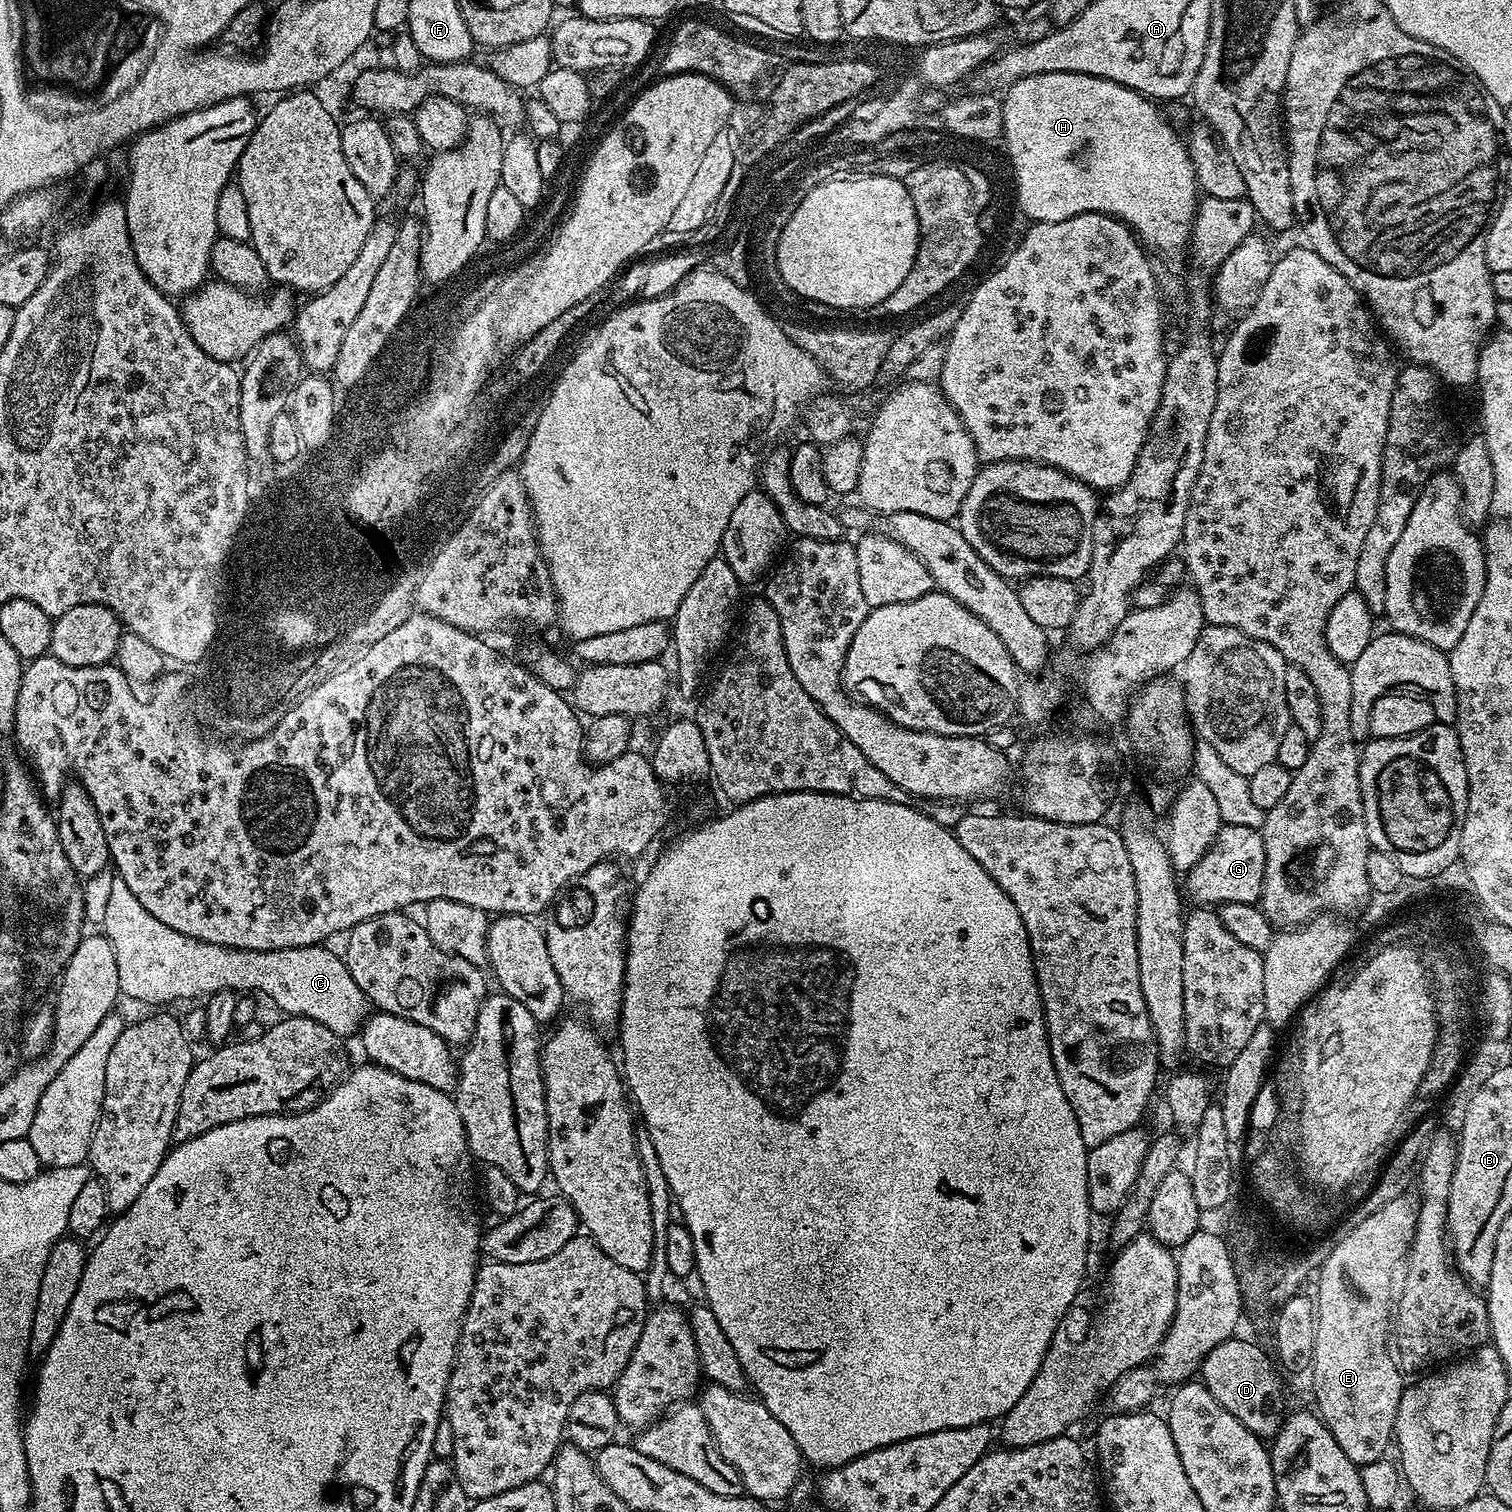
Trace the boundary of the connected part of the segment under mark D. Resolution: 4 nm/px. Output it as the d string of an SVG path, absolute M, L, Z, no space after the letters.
M1233 1338L1214 1346L1214 1350L1206 1354L1204 1363L1200 1365L1198 1376L1217 1402L1230 1414L1236 1415L1243 1426L1258 1437L1271 1438L1276 1435L1286 1415L1281 1373L1274 1367L1271 1355L1268 1357L1258 1345L1240 1339Z

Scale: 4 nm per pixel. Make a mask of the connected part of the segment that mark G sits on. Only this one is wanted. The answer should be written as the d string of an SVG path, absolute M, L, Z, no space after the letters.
M1221 823L1218 834L1202 858L1186 873L1182 888L1196 906L1219 906L1226 903L1256 904L1262 894L1266 870L1264 837L1248 824Z

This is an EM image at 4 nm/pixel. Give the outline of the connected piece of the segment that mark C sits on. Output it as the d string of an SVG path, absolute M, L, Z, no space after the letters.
M119 878L113 879L113 884L108 888L108 897L102 905L102 912L108 916L108 927L102 930L110 942L110 946L114 946L114 962L118 962L118 986L121 993L125 997L129 996L132 1000L137 1000L140 1004L160 1004L156 1006L168 1006L164 1004L172 1004L175 1000L190 1000L188 1002L200 1002L209 997L213 992L234 992L237 994L250 994L246 992L260 992L268 996L268 1000L283 1015L298 1016L310 1018L312 1021L320 1022L326 1026L328 1030L332 1030L341 1038L349 1038L357 1033L359 1026L364 1022L368 1014L368 1003L362 990L354 982L354 978L350 977L349 968L346 966L343 957L328 949L327 945L312 945L310 947L290 947L286 950L238 950L237 948L227 948L226 946L218 946L210 942L202 942L198 938L186 938L186 934L178 934L178 930L170 930L170 926L165 926L162 922L158 922L158 918L154 918L154 914L150 914L146 907L142 906L142 902L138 902L138 898L134 898L134 894L130 894L130 886L126 886L126 882L122 882Z

